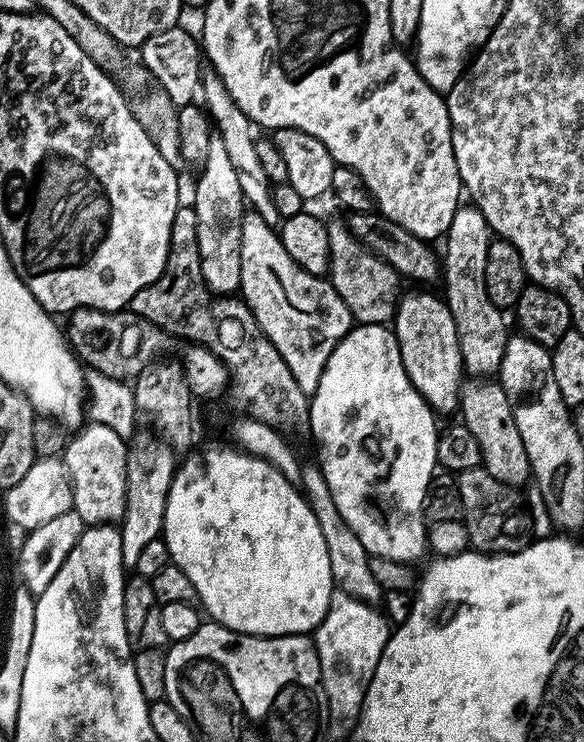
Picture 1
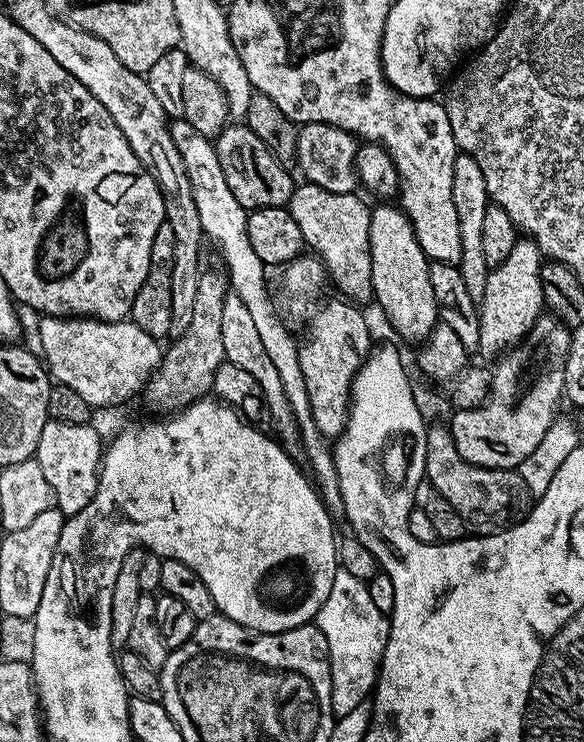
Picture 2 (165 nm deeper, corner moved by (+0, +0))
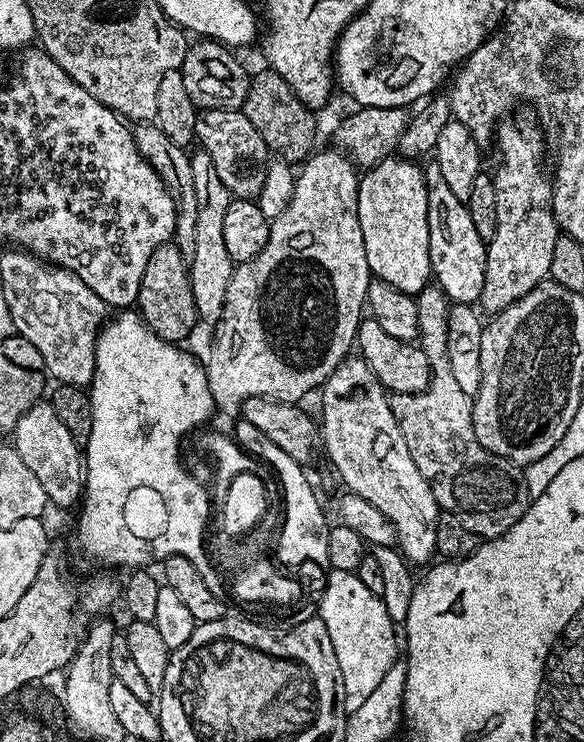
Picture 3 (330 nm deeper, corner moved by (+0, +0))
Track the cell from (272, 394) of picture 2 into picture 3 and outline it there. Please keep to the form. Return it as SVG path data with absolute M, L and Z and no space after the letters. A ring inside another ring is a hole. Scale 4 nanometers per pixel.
M202 150L191 153L193 166L195 201L198 202L198 222L195 223L194 254L188 264L188 277L194 294L196 315L208 326L219 322L226 300L226 286L230 286L230 278L234 262L226 251L223 241L222 221L226 218L226 210L234 199L231 192L222 186L222 178L218 178L218 170L214 170L214 162L210 154Z

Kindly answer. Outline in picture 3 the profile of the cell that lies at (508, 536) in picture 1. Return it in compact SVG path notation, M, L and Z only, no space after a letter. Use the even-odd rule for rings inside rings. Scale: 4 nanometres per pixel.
M439 286L423 288L415 297L417 304L417 326L419 328L418 345L425 352L426 358L431 360L432 376L428 388L420 393L398 393L391 397L390 403L394 418L402 430L402 438L406 438L406 450L410 450L410 458L414 458L414 466L418 466L418 474L426 478L430 490L434 494L441 509L466 526L478 538L492 540L496 536L506 534L518 518L524 516L528 509L530 497L521 465L511 464L506 458L486 450L482 442L474 434L472 425L473 397L462 394L458 390L458 382L454 382L454 374L450 374L450 362L446 354L446 322L450 301Z

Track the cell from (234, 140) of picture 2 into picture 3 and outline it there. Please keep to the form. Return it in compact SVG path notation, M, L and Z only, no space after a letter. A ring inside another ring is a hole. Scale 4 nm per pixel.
M199 109L196 114L196 140L202 151L210 154L214 170L218 170L218 178L222 178L222 186L226 186L235 199L256 200L259 197L262 182L266 182L270 153L262 134L254 130L243 110Z

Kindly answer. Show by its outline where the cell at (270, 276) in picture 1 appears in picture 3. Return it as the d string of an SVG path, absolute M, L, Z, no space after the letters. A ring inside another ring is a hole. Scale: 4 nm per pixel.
M349 354L319 389L319 396L320 404L324 407L324 421L321 419L318 424L318 432L322 437L322 452L323 455L324 452L328 455L329 462L336 467L341 482L345 484L344 488L349 493L364 498L385 515L393 526L395 543L409 565L427 565L437 555L436 517L442 509L437 504L426 478L418 474L418 466L414 466L410 450L406 450L406 438L402 438L402 430L394 418L389 393L361 355Z

